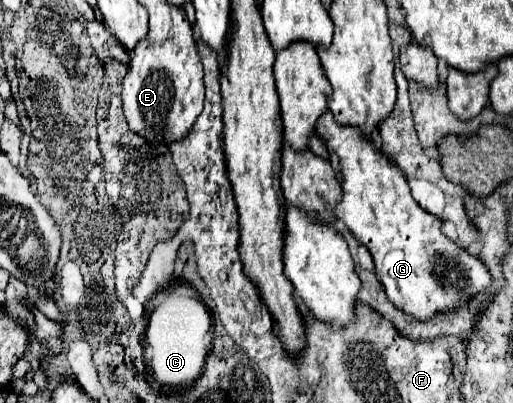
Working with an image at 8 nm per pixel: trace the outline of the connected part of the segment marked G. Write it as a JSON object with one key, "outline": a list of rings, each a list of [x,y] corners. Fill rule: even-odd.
{"outline":[[[331,111],[317,121],[315,129],[327,141],[329,151],[339,157],[341,165],[339,181],[343,185],[343,199],[335,213],[373,255],[375,273],[397,309],[417,321],[429,321],[437,315],[457,311],[475,295],[491,289],[493,277],[483,261],[443,235],[443,221],[413,201],[405,175],[397,167],[391,167],[383,153],[375,153],[371,141],[363,139],[359,129],[339,127]]]}

